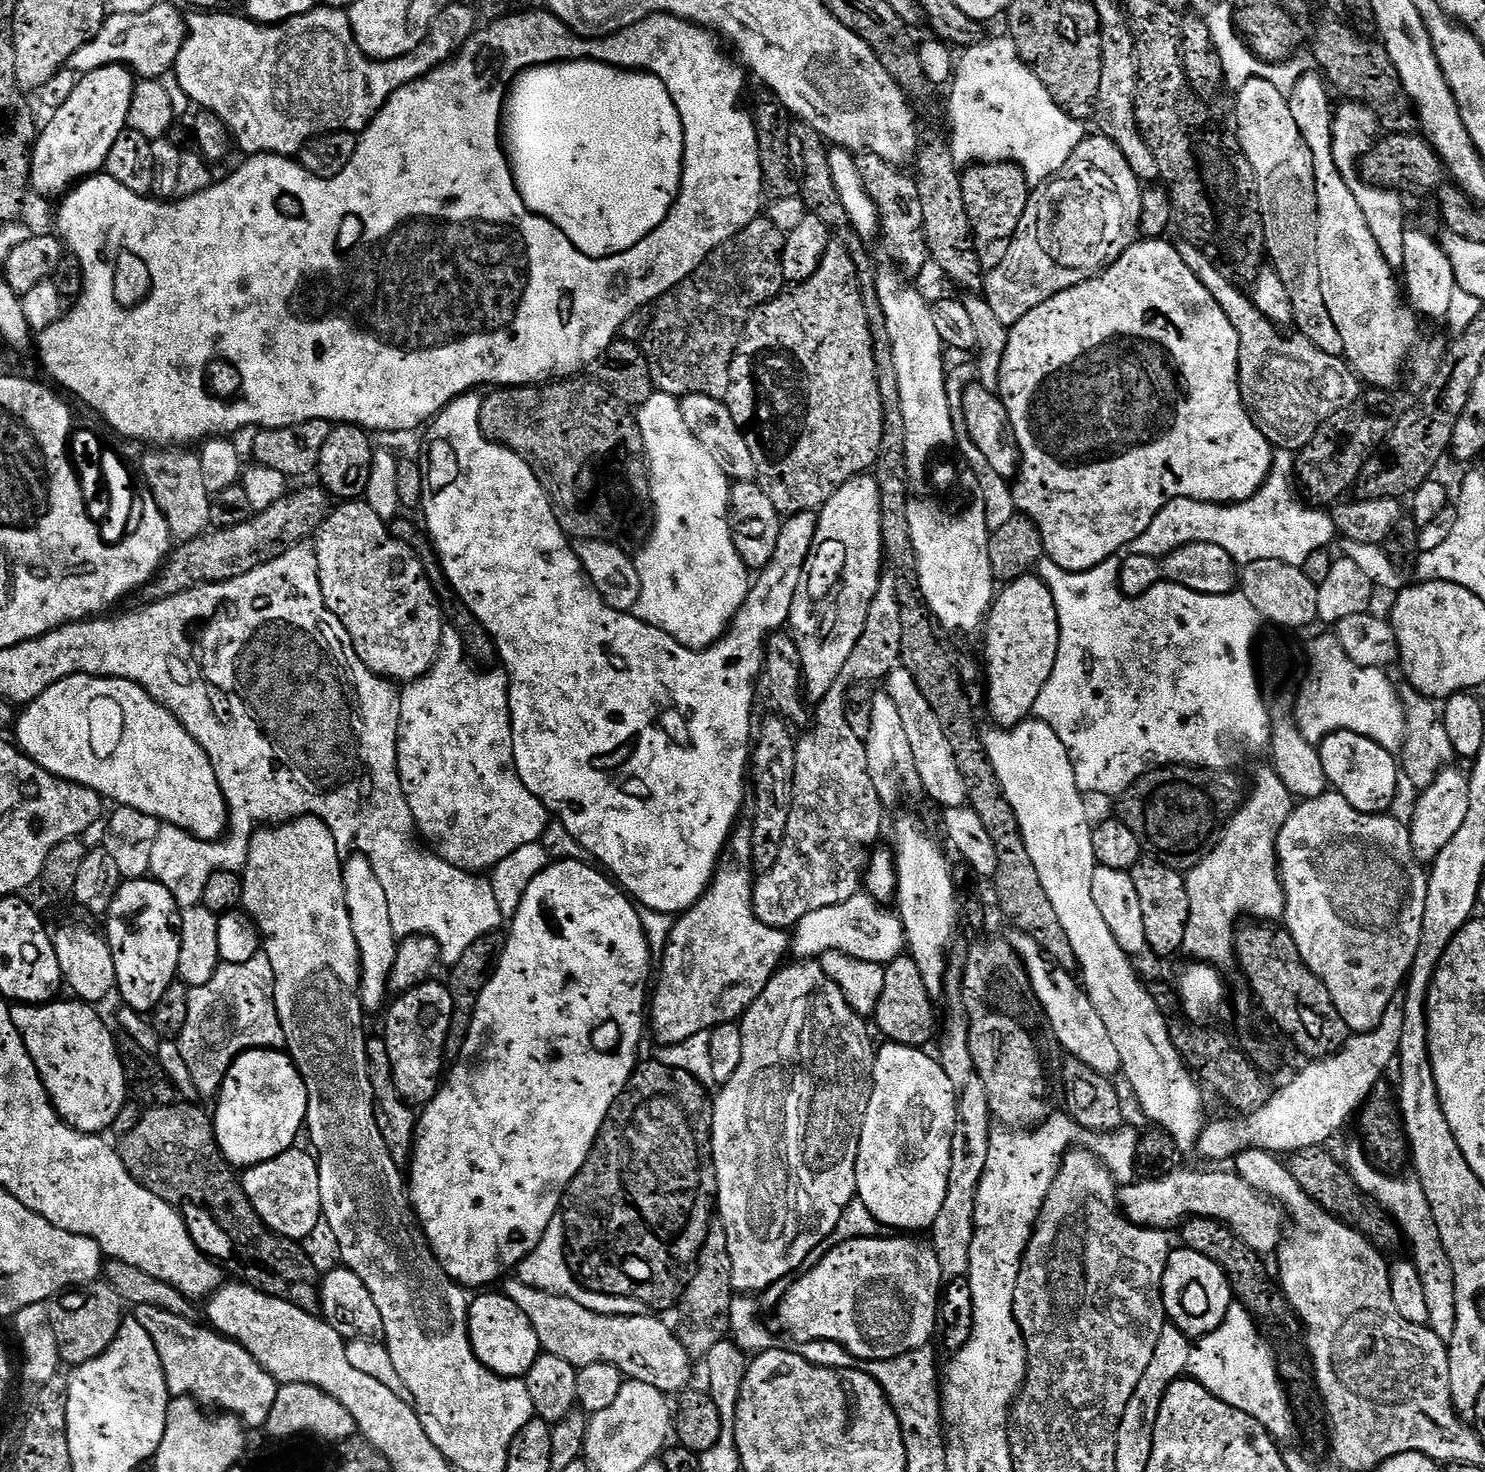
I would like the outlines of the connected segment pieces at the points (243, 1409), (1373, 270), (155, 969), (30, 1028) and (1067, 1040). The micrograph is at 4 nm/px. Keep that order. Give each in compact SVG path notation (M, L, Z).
M135 1306L134 1318L138 1326L146 1330L150 1342L154 1342L154 1350L158 1350L158 1358L162 1362L162 1370L166 1376L166 1386L173 1397L190 1396L201 1406L231 1414L248 1430L265 1427L270 1406L274 1404L276 1397L278 1381L269 1375L241 1344L235 1344L211 1327L199 1328L199 1323L183 1320L166 1310L158 1310L158 1306Z
M1313 74L1301 80L1299 77L1287 93L1290 114L1308 147L1316 179L1316 261L1320 271L1322 302L1326 304L1330 322L1340 332L1342 356L1347 367L1353 373L1356 371L1373 389L1392 390L1396 383L1401 383L1413 348L1412 324L1400 309L1402 294L1397 277L1396 280L1392 277L1393 265L1380 253L1349 183L1340 175L1333 160L1334 110L1324 88L1325 81Z
M124 880L115 889L106 920L106 939L114 954L116 992L135 1012L151 1013L158 1006L158 998L177 979L180 934L176 899L157 880Z
M83 1002L60 1003L16 1004L11 1009L12 1021L61 1120L78 1132L100 1134L111 1129L114 1118L118 1118L130 1096L128 1083L120 1070L120 1056L114 1051L113 1037L104 1036L104 1024L96 1020L92 1013L95 1011L90 1010L89 1005Z
M1015 930L1009 933L1006 936L1008 946L1024 966L1024 972L1028 975L1028 985L1032 988L1047 1027L1048 1024L1052 1027L1053 1038L1068 1051L1067 1055L1071 1059L1084 1063L1103 1078L1119 1077L1121 1070L1118 1050L1115 1049L1114 1042L1110 1042L1110 1036L1106 1034L1106 1026L1102 1026L1102 1018L1098 1018L1098 1012L1094 1010L1088 993L1078 983L1077 977L1067 972L1065 968L1056 967L1044 955L1038 942L1034 942L1034 938Z

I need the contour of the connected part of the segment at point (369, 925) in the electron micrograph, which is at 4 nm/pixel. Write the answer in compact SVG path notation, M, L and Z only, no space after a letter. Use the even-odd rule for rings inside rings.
M352 854L348 857L343 861L346 910L349 914L352 933L356 939L356 946L360 951L361 970L358 985L360 1002L371 1013L370 1011L376 1012L380 1007L381 1011L385 1007L384 988L386 992L390 984L390 973L396 958L398 937L390 926L386 892L382 890L382 882L378 882L370 862L365 856L359 854Z

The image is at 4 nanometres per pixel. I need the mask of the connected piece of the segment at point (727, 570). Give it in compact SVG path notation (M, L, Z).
M653 391L649 400L638 408L635 417L644 443L654 519L650 524L650 535L639 549L641 552L634 556L640 583L634 615L643 624L662 630L683 648L703 650L728 631L732 619L746 602L750 587L750 569L742 562L728 527L730 479L686 426L677 397Z

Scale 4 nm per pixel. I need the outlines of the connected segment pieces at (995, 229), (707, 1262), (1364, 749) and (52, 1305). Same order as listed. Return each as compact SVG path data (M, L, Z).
M1005 162L1003 164L971 165L961 175L962 198L968 221L972 227L972 248L976 252L976 261L981 269L991 270L1006 258L1006 250L1010 250L1010 242L1018 230L1018 222L1028 205L1030 185L1024 179L1024 172L1019 164Z
M709 1231L695 1262L694 1276L689 1277L677 1301L678 1326L675 1333L684 1349L694 1360L705 1359L707 1352L718 1341L725 1339L727 1327L719 1326L727 1321L734 1299L732 1266L728 1261L728 1241L719 1231Z
M1340 730L1324 737L1316 749L1327 783L1333 791L1345 798L1352 809L1368 815L1381 815L1390 810L1388 808L1394 800L1396 786L1400 784L1400 772L1397 759L1393 755L1390 756L1389 749L1385 745L1376 744L1372 739L1354 734L1353 731Z
M93 1282L83 1286L77 1286L71 1290L65 1290L47 1301L48 1318L50 1320L50 1330L54 1332L54 1342L57 1343L58 1354L65 1365L75 1366L85 1364L98 1354L102 1354L114 1342L122 1323L123 1314L126 1311L126 1305L120 1299L120 1295L113 1290L107 1282Z

